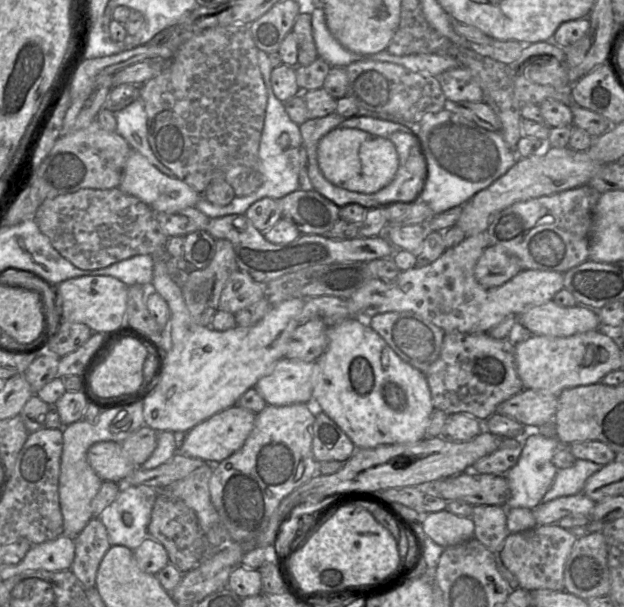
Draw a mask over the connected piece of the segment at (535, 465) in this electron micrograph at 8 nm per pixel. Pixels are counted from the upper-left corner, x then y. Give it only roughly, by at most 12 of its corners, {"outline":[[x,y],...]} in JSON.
{"outline":[[529,434],[502,507],[533,509],[557,474],[555,437]]}

